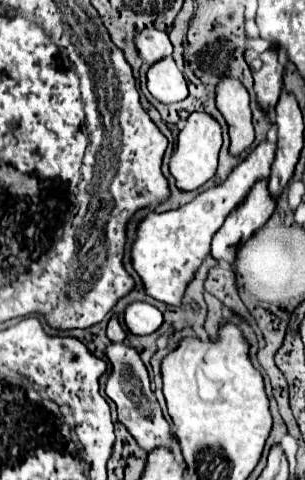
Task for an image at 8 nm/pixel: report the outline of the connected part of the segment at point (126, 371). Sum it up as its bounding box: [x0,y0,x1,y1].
[105,344,173,452]

